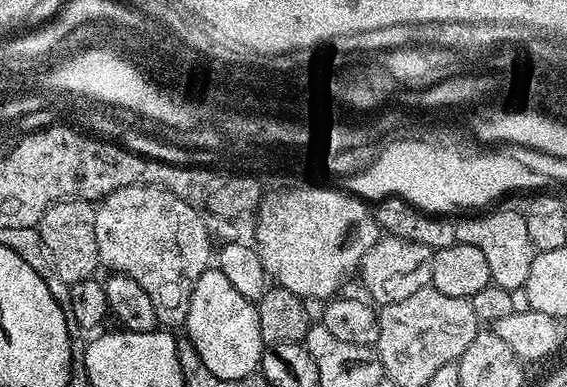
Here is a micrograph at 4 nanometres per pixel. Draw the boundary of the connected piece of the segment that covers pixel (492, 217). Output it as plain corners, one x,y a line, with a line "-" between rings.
521,211
489,212
467,215
470,216
467,220
459,219
454,225
458,243
476,246
476,250
484,254
488,262
490,279
496,286
507,288
509,292
516,290
517,287
526,287
528,270
532,270
536,253
532,246
532,238
528,238
528,226

